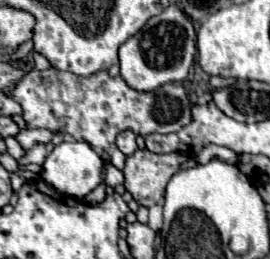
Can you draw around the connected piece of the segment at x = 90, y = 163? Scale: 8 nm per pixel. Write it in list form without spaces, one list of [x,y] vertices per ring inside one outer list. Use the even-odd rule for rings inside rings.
[[[62,142],[46,156],[40,178],[58,192],[82,200],[102,182],[102,158],[84,142]]]

